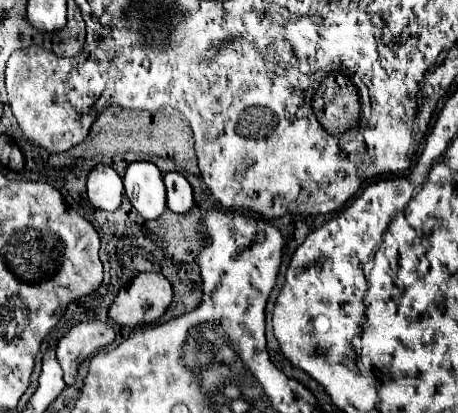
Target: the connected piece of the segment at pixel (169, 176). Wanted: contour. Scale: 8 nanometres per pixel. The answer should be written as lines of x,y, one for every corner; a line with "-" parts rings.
176,171
164,173
164,185
166,185
166,205
174,213
186,213
190,211
194,197
190,183

